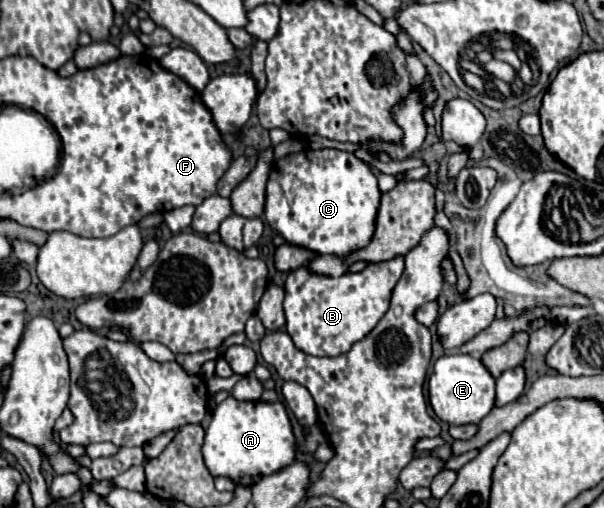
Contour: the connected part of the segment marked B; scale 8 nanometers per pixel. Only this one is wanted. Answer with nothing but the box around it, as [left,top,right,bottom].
[284,254,404,356]

